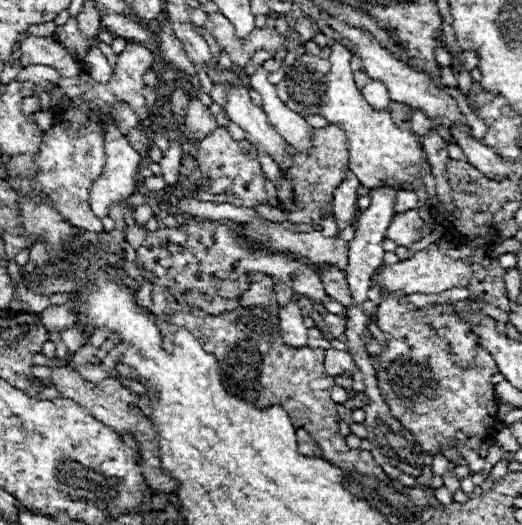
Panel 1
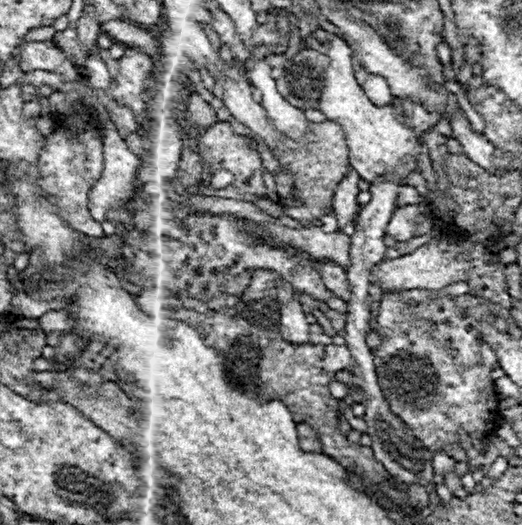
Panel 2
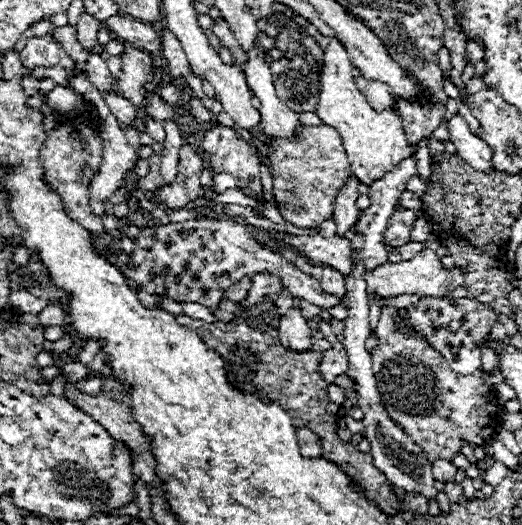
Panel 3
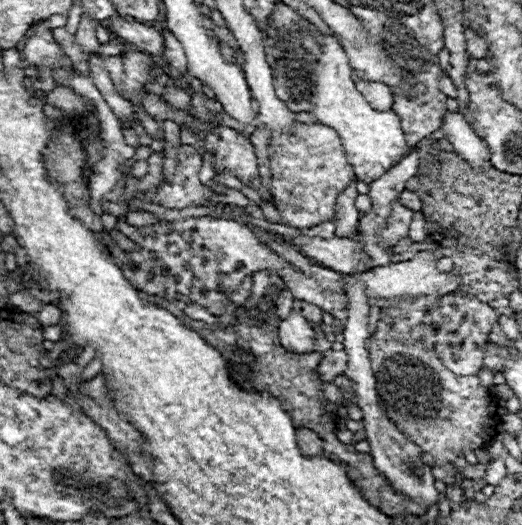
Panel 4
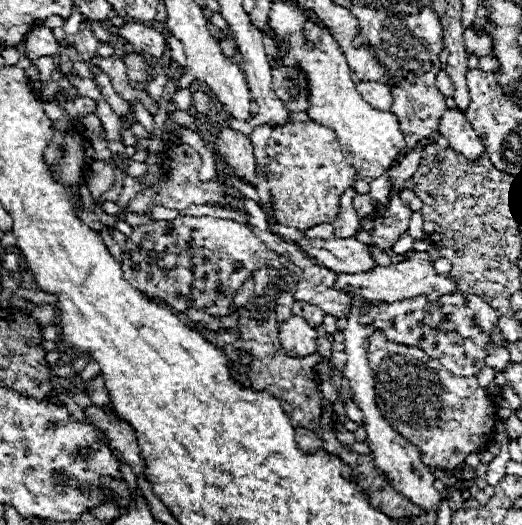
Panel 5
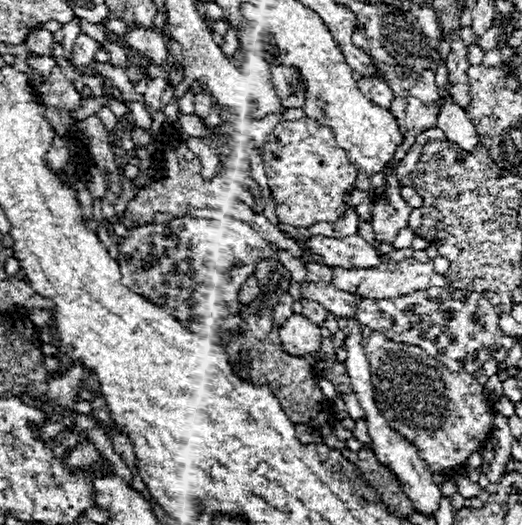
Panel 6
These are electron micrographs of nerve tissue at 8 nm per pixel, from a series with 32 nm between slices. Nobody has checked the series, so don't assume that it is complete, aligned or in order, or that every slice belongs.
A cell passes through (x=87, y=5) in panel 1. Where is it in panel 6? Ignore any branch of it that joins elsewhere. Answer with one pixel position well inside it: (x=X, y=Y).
(x=85, y=47)

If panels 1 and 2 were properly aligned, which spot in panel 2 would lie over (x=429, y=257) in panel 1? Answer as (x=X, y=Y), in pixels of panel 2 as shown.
(x=430, y=252)

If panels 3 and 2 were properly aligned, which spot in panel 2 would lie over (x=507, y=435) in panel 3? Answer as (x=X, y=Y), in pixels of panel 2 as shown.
(x=508, y=430)

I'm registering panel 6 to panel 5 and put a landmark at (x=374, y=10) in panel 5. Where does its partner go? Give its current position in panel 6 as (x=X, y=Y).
(x=375, y=7)

